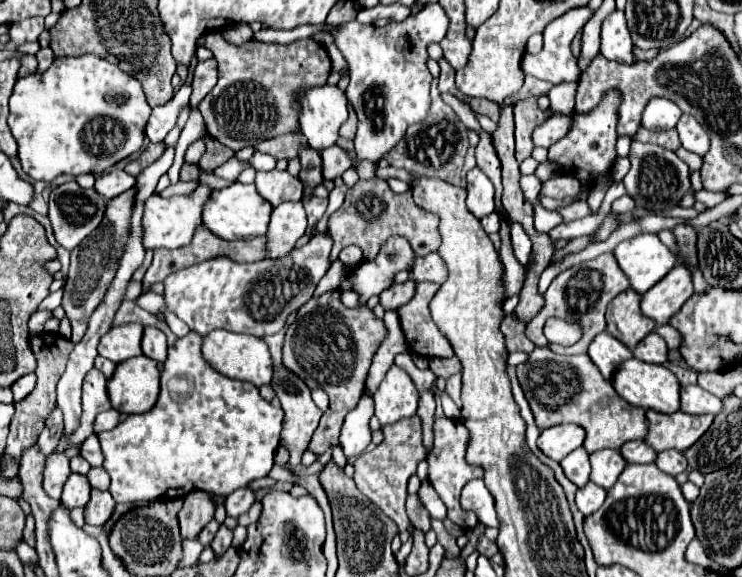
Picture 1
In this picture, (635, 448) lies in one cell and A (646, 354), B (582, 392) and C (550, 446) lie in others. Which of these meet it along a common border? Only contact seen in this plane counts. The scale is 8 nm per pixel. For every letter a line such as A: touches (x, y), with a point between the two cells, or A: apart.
A: apart
B: touches (631, 440)
C: apart

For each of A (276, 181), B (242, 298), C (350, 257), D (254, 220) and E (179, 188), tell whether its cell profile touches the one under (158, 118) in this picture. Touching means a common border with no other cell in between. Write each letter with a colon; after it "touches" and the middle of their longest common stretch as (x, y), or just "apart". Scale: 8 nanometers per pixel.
A: apart
B: apart
C: apart
D: apart
E: apart

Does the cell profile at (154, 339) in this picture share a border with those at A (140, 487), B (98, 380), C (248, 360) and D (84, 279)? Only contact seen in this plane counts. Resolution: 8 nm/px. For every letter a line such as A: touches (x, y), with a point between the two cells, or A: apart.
A: touches (166, 355)
B: apart
C: apart
D: apart

